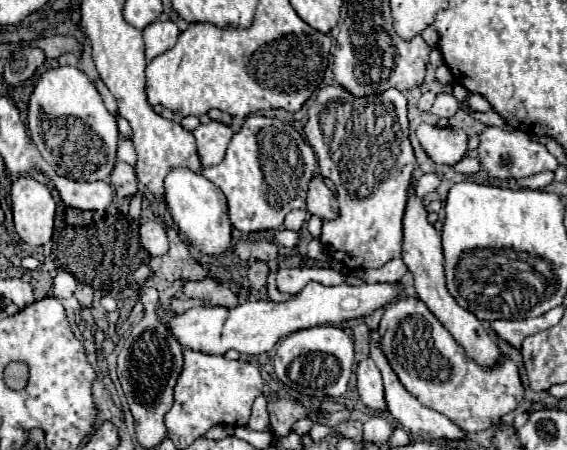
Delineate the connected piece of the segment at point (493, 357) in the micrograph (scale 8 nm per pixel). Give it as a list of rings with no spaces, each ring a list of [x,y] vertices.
[[[410,185],[408,189],[408,203],[404,211],[404,221],[402,221],[402,231],[404,231],[404,245],[402,245],[402,261],[408,265],[408,269],[414,273],[414,289],[418,293],[418,299],[422,299],[428,309],[438,317],[438,321],[450,331],[450,335],[458,341],[458,345],[466,351],[466,355],[476,361],[482,369],[496,367],[500,361],[500,349],[496,343],[488,337],[486,329],[482,323],[466,309],[462,309],[454,297],[446,289],[444,281],[444,257],[442,257],[442,241],[436,229],[428,223],[426,219],[428,211],[424,207],[424,199],[416,195],[416,187]]]

